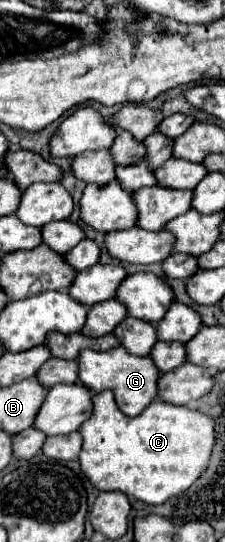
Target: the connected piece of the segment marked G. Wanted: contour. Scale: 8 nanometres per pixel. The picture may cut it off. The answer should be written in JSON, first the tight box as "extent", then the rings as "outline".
{"extent":[79,347,161,417],"outline":[[[115,347],[115,349],[103,351],[103,353],[93,351],[93,349],[85,349],[79,355],[79,379],[81,379],[81,383],[95,393],[111,389],[115,393],[115,401],[117,401],[119,409],[129,417],[139,415],[157,397],[159,377],[161,377],[161,371],[157,369],[157,365],[153,363],[151,357],[131,355],[123,347]]]}

